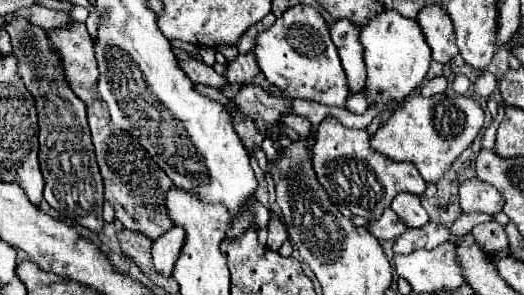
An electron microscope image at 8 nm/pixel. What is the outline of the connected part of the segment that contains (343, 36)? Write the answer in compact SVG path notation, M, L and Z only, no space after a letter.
M338 20L332 28L330 28L330 36L332 42L338 48L338 56L342 60L342 68L346 72L348 78L348 86L350 86L350 94L362 92L364 84L366 84L366 66L364 66L364 58L362 58L362 44L358 40L360 28L352 22Z

